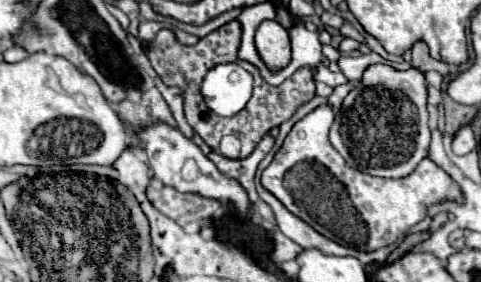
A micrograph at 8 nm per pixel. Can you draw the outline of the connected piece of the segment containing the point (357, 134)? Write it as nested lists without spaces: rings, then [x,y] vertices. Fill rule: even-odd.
[[[376,63],[366,67],[356,87],[358,97],[342,101],[342,111],[338,111],[330,129],[330,143],[358,171],[374,177],[404,179],[404,175],[410,175],[428,157],[430,147],[428,83],[424,71],[418,67],[396,71],[394,67]]]

